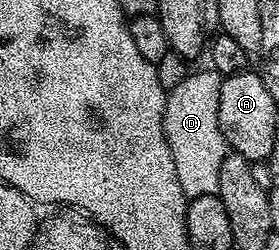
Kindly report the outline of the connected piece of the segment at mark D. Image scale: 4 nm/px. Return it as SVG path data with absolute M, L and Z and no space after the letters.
M180 53L161 55L156 64L157 79L168 90L163 112L163 134L173 155L173 167L177 167L177 183L187 198L216 195L221 163L225 161L229 146L219 126L221 83L224 77L216 69L204 67L187 77L187 65Z

